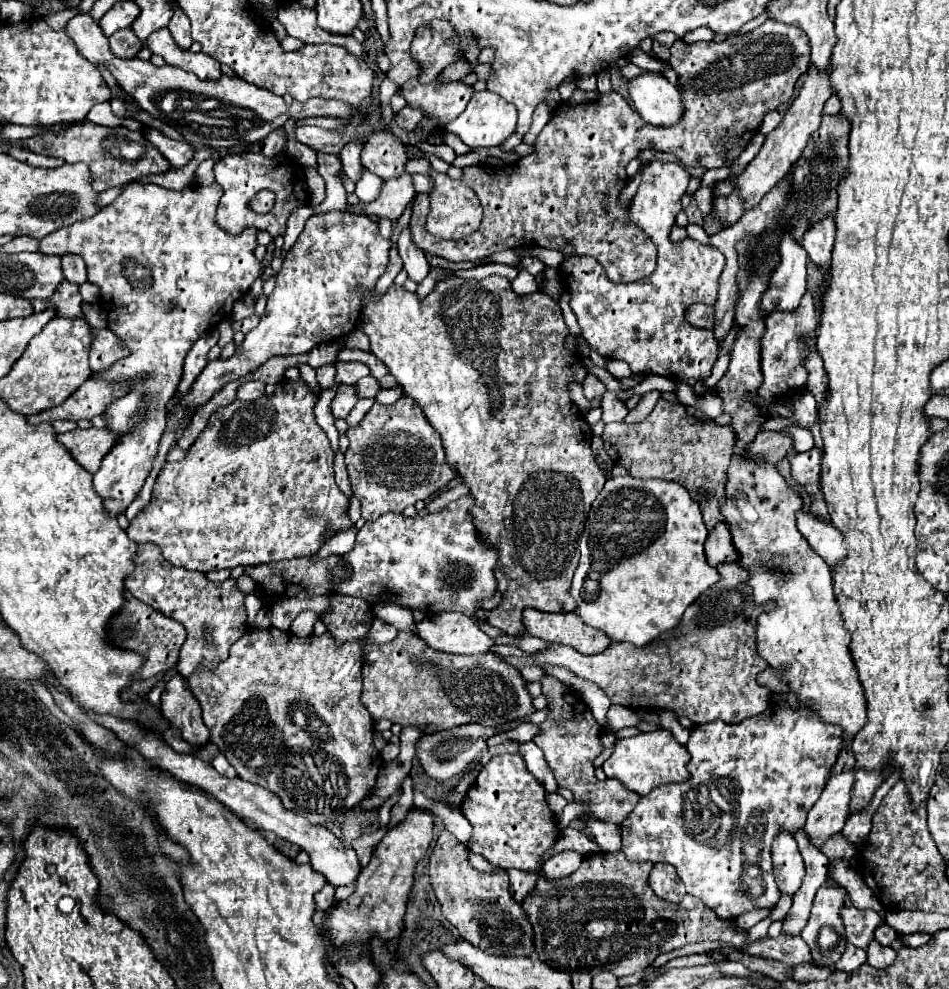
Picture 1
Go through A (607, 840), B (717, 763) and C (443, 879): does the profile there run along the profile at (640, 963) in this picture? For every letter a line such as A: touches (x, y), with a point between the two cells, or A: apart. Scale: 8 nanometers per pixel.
A: touches (609, 852)
B: touches (709, 907)
C: touches (531, 926)

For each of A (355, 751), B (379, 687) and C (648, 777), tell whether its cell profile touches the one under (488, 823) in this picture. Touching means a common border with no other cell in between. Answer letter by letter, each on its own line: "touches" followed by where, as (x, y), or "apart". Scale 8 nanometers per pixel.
A: apart
B: apart
C: apart

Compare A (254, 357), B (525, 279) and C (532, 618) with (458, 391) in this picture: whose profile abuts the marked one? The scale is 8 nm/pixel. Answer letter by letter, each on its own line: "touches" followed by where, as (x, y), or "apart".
A: touches (362, 304)
B: touches (522, 294)
C: touches (542, 611)

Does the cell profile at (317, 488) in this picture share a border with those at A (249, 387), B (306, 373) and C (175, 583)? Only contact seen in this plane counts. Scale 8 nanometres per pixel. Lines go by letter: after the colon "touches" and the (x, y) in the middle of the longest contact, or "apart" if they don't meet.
A: touches (250, 400)
B: touches (309, 386)
C: touches (168, 560)

